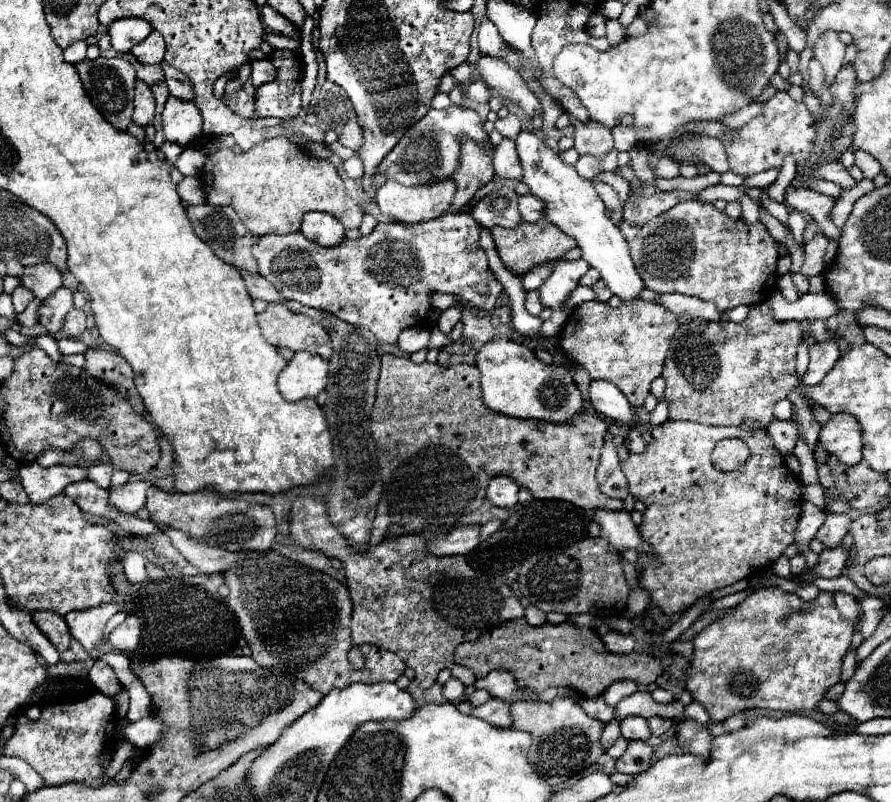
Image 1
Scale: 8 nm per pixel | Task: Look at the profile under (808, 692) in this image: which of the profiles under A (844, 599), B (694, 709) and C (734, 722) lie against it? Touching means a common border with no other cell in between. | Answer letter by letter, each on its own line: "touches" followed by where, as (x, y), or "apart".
A: touches (840, 612)
B: touches (704, 709)
C: touches (735, 714)

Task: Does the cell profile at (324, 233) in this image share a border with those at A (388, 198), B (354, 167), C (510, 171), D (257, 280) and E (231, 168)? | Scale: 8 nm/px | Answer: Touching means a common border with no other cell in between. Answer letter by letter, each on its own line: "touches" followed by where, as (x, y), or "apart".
A: apart
B: apart
C: apart
D: apart
E: touches (323, 212)

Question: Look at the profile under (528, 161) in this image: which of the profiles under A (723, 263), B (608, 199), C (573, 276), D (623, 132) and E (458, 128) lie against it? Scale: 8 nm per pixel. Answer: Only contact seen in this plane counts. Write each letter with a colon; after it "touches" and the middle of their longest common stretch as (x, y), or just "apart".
A: touches (631, 257)
B: touches (598, 195)
C: touches (586, 262)
D: apart
E: apart

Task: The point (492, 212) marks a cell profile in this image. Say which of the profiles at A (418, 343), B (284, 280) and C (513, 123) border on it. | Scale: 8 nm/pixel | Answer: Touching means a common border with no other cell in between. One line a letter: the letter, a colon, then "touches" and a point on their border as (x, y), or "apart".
A: apart
B: touches (474, 219)
C: apart

